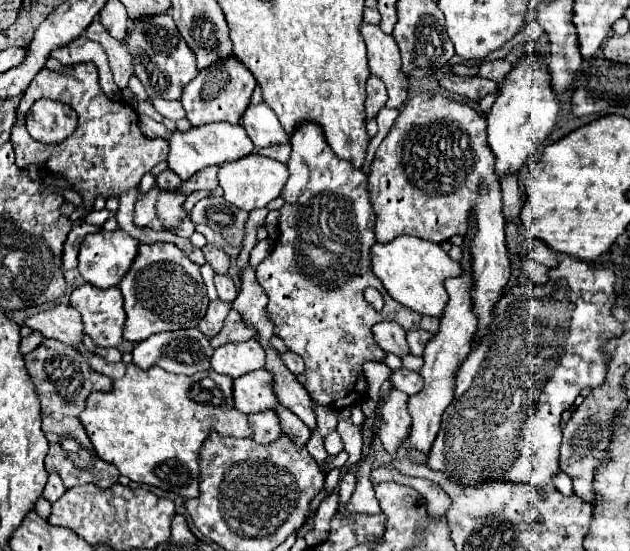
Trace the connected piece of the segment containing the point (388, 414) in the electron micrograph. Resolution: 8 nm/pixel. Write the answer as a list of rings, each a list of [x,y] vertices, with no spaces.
[[[392,389],[388,399],[382,403],[382,425],[378,431],[382,447],[392,459],[396,459],[400,445],[404,445],[404,441],[408,439],[408,429],[408,395],[398,389]]]

